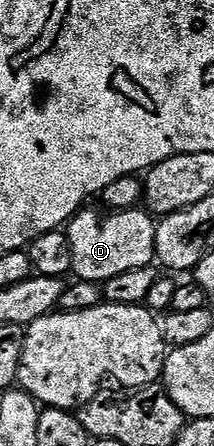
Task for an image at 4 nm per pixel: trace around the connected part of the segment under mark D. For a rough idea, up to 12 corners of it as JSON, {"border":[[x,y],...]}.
{"border":[[80,209],[65,230],[73,275],[108,283],[155,258],[146,210]]}

